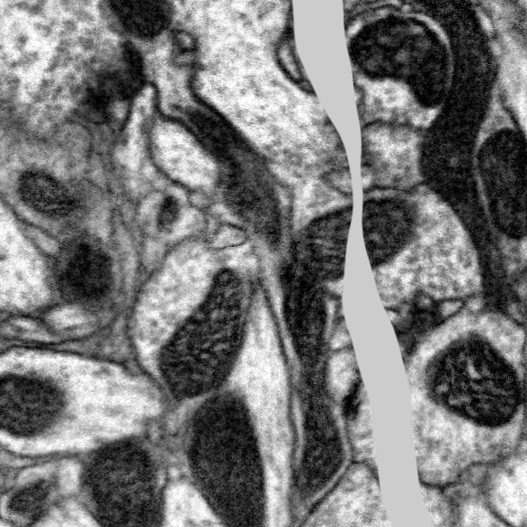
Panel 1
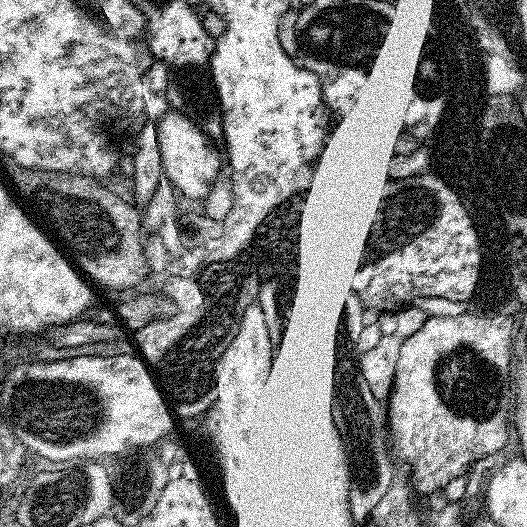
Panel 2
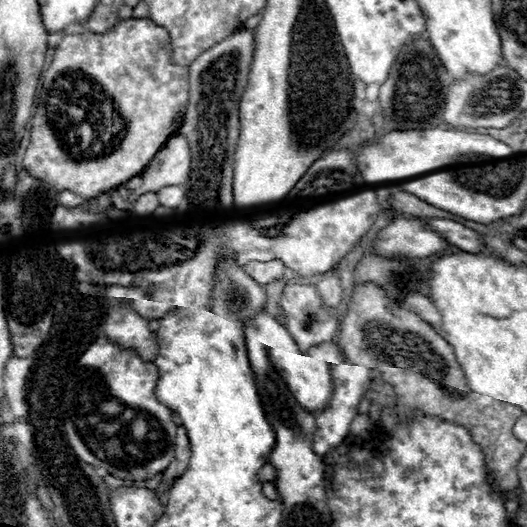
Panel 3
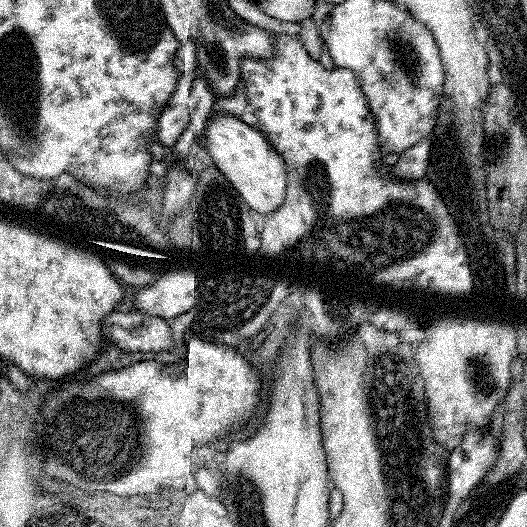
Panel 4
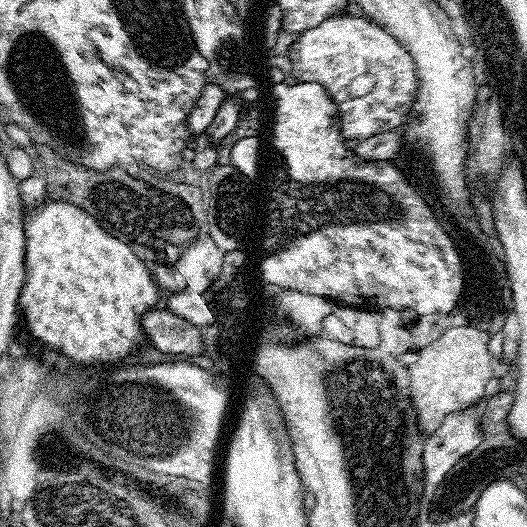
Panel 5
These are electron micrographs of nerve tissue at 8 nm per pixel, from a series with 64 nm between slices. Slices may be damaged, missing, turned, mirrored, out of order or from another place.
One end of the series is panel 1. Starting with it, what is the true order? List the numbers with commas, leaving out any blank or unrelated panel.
1, 3, 2, 4, 5

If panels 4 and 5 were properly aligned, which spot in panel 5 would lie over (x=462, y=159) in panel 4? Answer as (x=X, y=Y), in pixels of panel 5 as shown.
(x=431, y=152)

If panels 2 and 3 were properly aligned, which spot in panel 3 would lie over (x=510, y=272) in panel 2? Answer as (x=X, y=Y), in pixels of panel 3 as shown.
(x=20, y=216)

